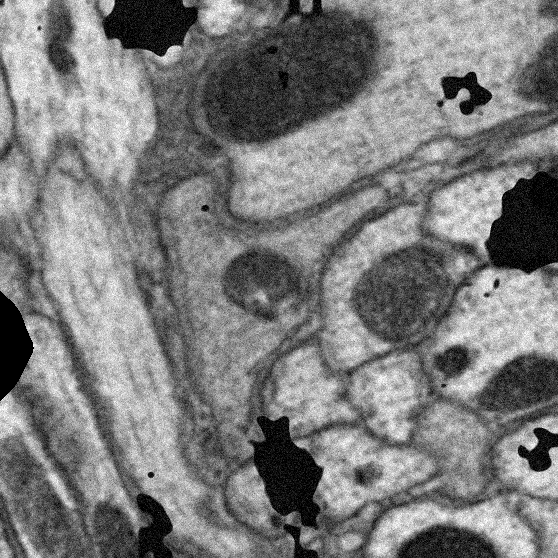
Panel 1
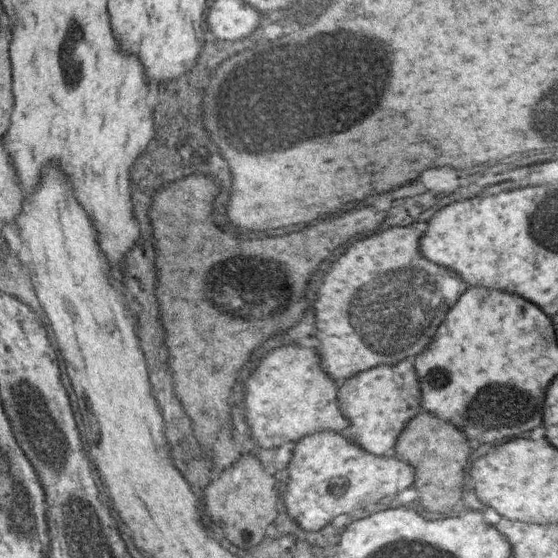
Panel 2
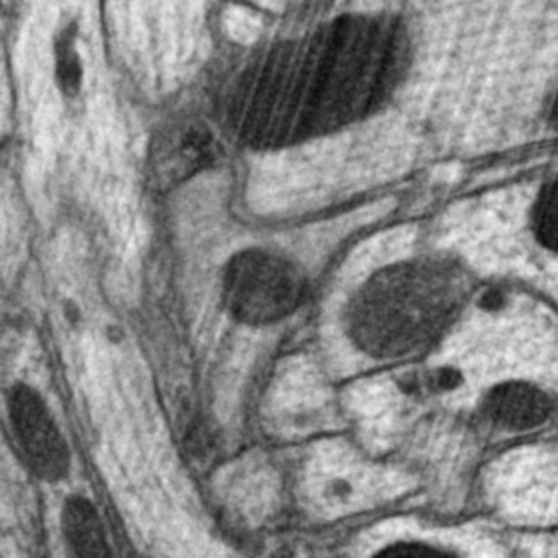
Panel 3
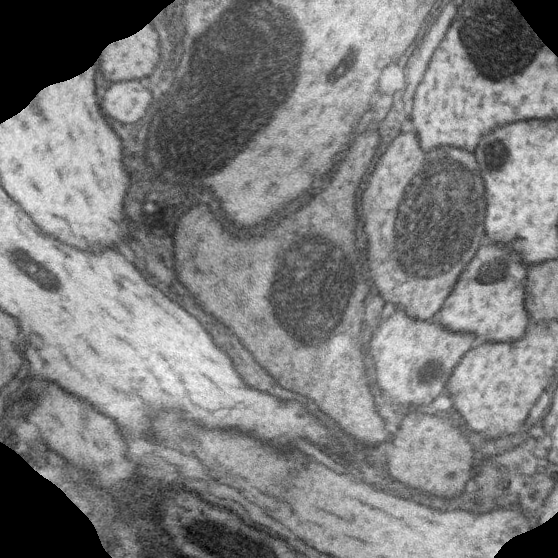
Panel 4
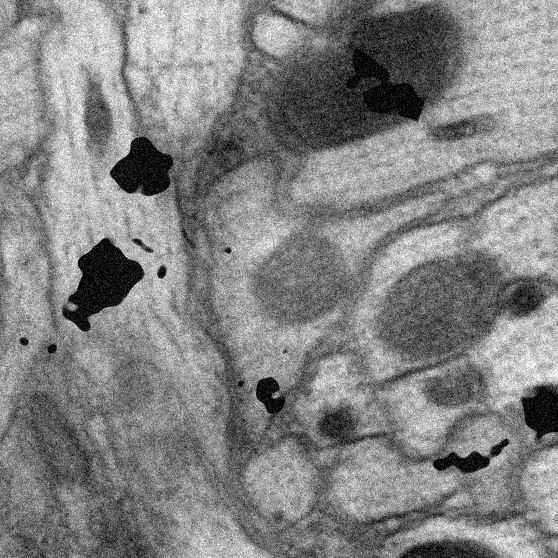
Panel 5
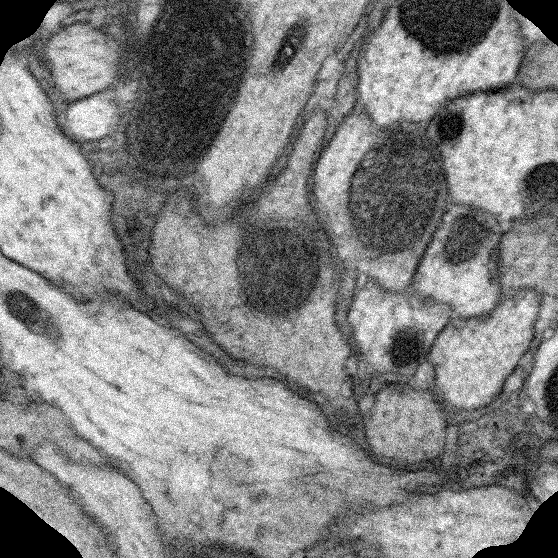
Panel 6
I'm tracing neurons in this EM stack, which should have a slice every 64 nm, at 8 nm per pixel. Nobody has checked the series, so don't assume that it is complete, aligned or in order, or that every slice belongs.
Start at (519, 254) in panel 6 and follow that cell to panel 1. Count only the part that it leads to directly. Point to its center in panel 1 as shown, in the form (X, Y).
(459, 436)

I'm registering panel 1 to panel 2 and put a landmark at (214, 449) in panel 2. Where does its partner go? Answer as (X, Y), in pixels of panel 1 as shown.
(243, 440)

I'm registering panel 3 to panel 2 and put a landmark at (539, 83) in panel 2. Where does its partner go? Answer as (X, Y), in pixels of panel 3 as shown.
(546, 69)

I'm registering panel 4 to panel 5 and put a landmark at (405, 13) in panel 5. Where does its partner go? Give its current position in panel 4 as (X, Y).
(220, 13)

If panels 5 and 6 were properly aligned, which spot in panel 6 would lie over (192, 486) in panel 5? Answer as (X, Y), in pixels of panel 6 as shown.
(345, 498)

